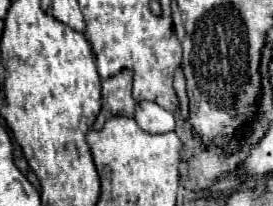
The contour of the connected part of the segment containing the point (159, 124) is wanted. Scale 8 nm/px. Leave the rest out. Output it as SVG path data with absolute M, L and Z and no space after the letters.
M139 102L135 120L141 130L149 134L163 134L175 130L175 116L155 102Z

